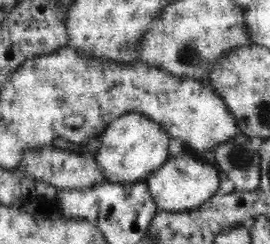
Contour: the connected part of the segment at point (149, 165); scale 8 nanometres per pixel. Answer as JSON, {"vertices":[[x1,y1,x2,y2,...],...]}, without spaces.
{"vertices":[[130,111,122,114,121,117,108,123,101,135,101,146,95,155,97,166,104,174,108,183,132,184,140,181,147,181,148,176,159,170,170,158,168,151,168,140,171,136,158,123,150,117,138,112]]}

